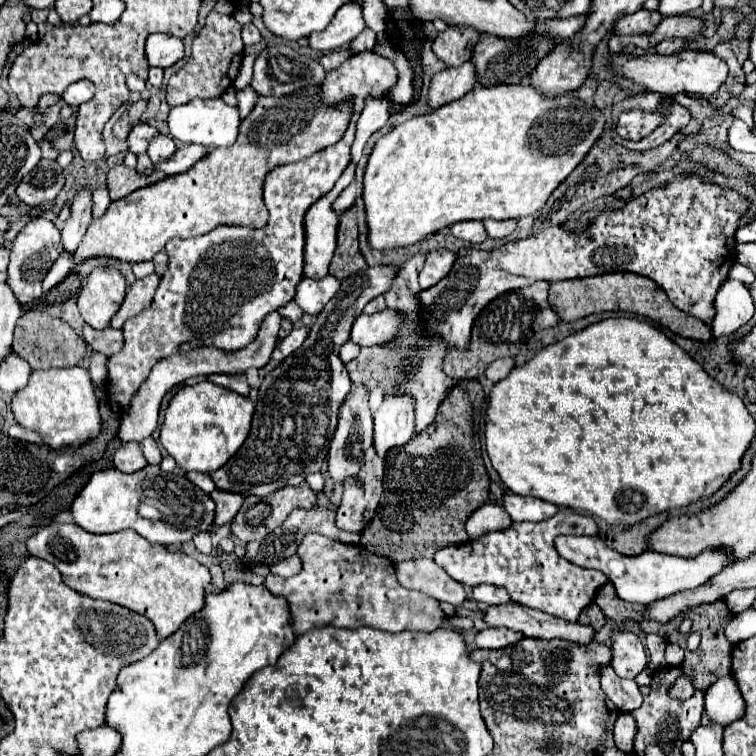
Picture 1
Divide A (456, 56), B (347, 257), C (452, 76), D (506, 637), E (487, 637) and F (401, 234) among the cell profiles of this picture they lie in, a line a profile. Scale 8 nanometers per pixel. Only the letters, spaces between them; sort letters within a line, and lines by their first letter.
A
B
C
D E
F

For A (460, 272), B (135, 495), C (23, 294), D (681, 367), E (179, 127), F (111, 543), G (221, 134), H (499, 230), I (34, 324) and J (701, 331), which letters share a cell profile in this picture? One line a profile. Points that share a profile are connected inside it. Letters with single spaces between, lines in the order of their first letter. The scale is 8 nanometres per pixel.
A
B
C
D
E G
F
H
I
J

